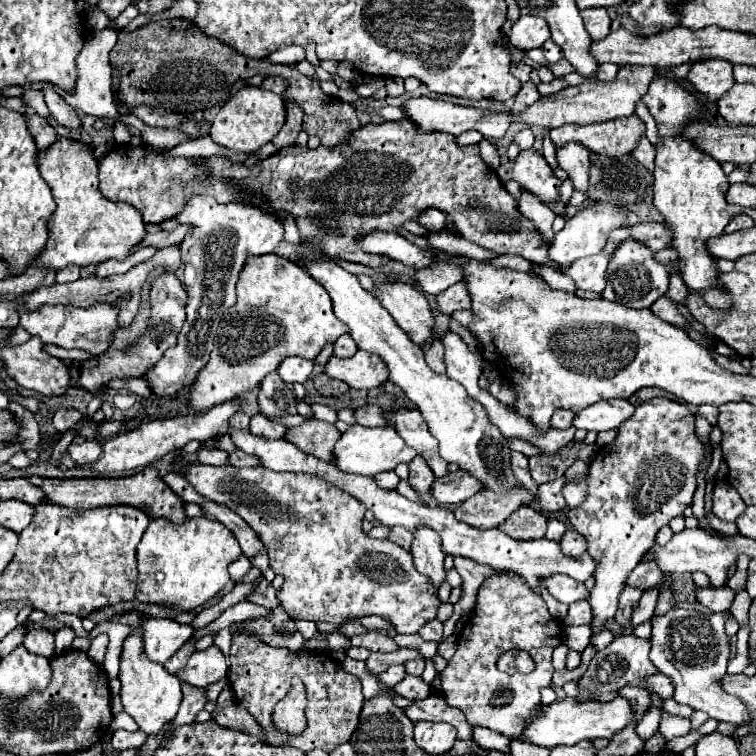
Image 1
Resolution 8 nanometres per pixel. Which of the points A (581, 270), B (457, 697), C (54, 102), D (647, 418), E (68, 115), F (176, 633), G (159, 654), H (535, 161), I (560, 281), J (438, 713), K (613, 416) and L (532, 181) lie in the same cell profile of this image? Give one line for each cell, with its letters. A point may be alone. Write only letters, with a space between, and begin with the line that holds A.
A
B
C E
D
F G
H L
I
J
K

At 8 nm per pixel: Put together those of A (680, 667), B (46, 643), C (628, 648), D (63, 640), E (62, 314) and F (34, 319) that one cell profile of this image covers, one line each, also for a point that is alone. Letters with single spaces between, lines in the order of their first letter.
A
B
C
D
E F

